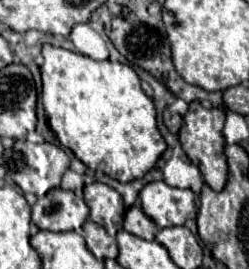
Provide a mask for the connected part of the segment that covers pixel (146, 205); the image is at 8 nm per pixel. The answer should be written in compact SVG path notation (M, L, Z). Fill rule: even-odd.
M152 181L140 191L142 211L162 229L184 225L194 211L196 195L190 189L176 189L164 181Z

